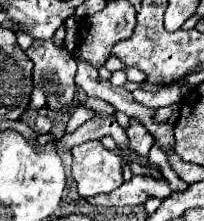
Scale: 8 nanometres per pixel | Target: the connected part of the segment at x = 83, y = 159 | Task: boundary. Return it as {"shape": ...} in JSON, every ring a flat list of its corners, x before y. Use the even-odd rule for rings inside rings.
{"shape":[[88,141,84,145,72,147,72,157,74,157,72,171,76,173,78,193,82,197,112,193,124,182,122,159,117,154,104,149,100,141]]}

